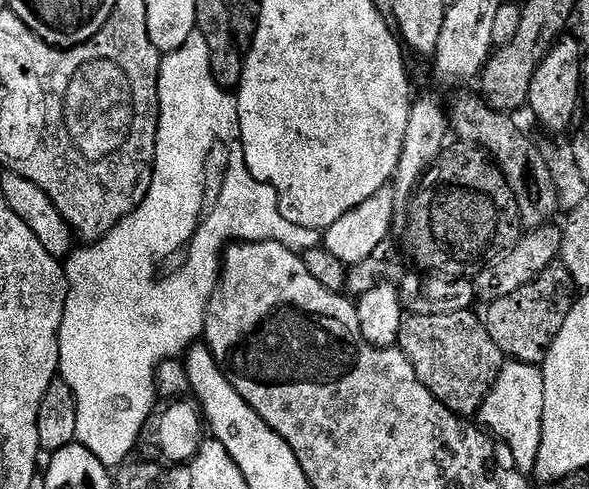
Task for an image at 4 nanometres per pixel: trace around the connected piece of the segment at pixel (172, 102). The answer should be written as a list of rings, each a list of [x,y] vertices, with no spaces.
[[[194,33],[171,54],[162,55],[159,64],[159,127],[157,128],[157,144],[155,145],[155,167],[153,180],[145,200],[125,220],[115,225],[104,238],[98,242],[84,245],[84,250],[76,249],[66,259],[67,299],[65,312],[59,329],[59,374],[64,382],[69,383],[77,400],[77,442],[89,448],[93,456],[103,459],[104,466],[118,468],[136,453],[139,445],[139,433],[145,420],[156,409],[157,395],[155,392],[155,373],[165,360],[179,358],[203,338],[203,325],[207,319],[207,305],[216,286],[219,285],[219,272],[224,249],[236,242],[279,242],[285,248],[296,252],[312,250],[321,244],[320,231],[313,228],[301,228],[301,224],[293,224],[281,216],[279,201],[275,189],[261,184],[249,172],[245,164],[245,152],[239,127],[239,103],[234,93],[228,92],[216,84],[209,68],[209,44],[205,44],[205,36]]]

